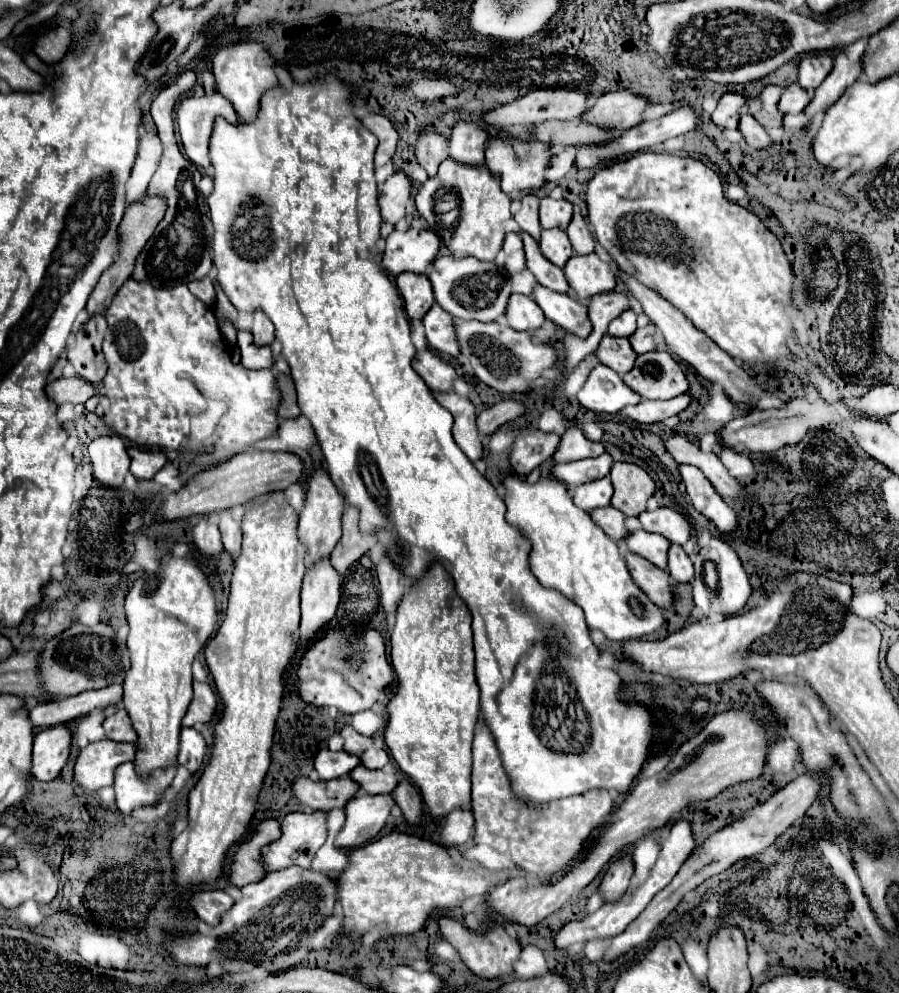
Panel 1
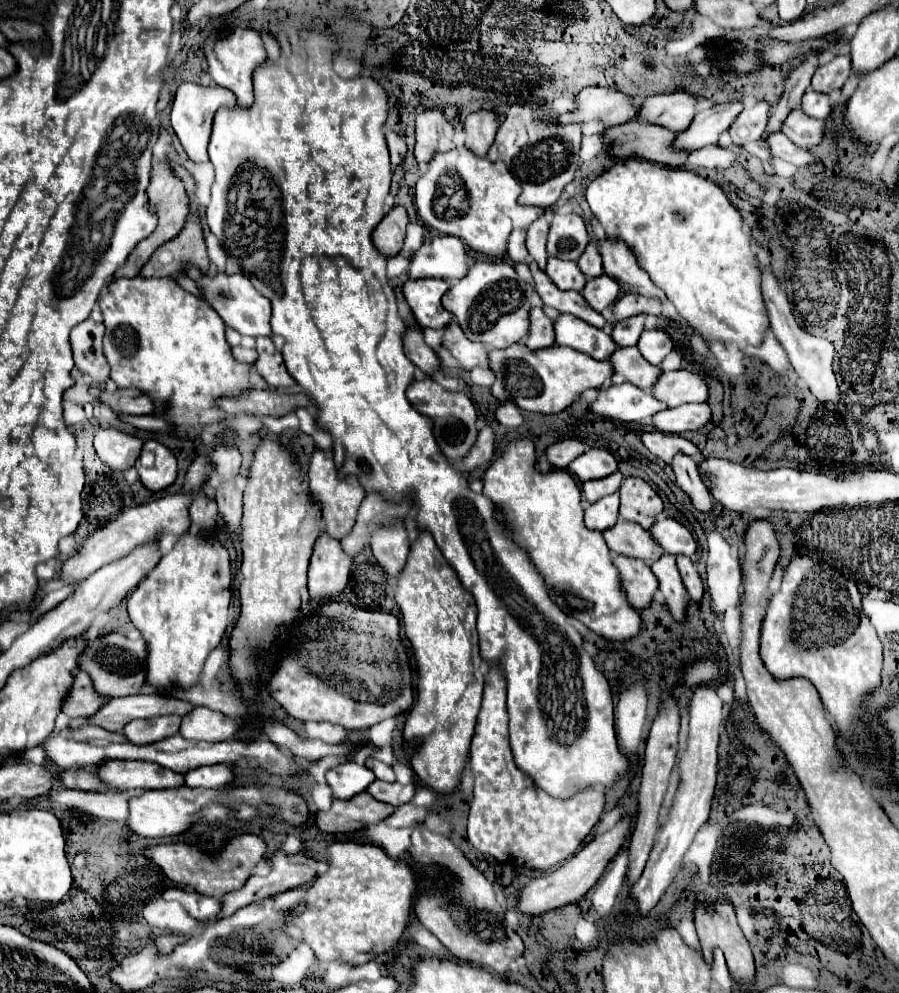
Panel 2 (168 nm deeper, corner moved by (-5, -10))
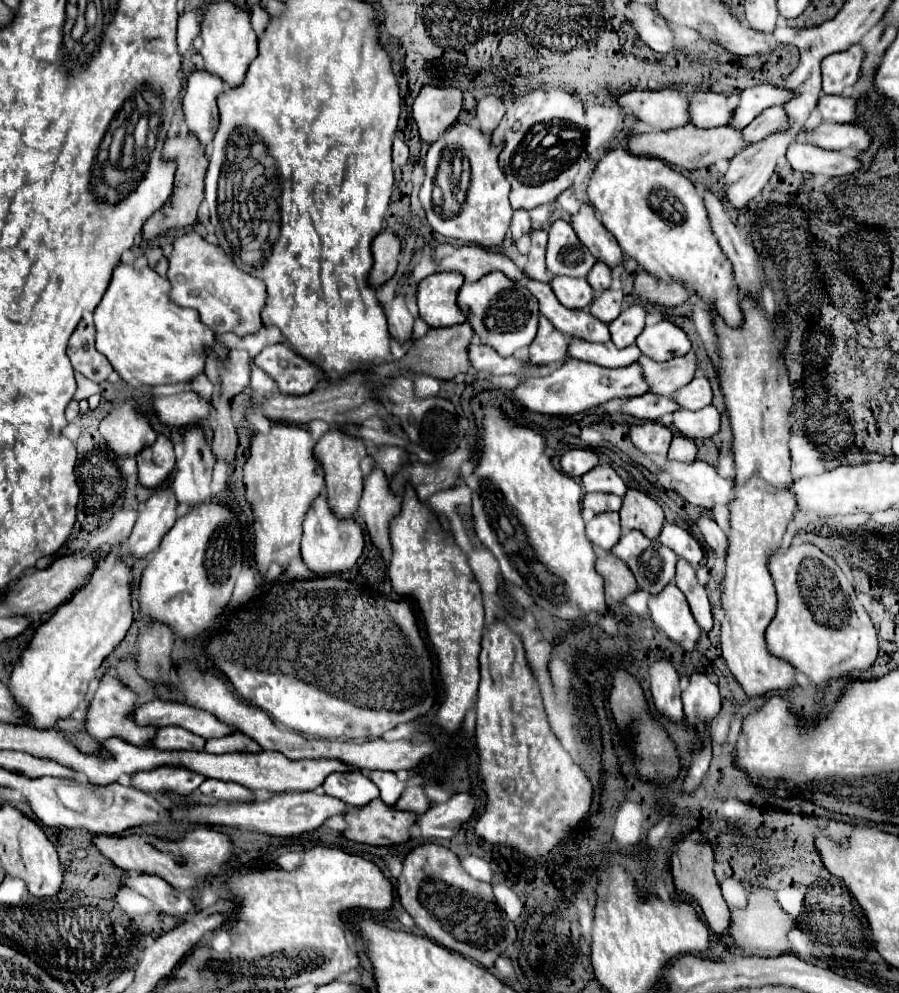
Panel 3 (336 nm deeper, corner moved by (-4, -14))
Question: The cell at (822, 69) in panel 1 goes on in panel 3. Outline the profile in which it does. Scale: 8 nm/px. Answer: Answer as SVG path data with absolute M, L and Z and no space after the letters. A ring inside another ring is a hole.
M851 45L849 49L823 59L823 91L831 95L841 95L847 87L855 85L863 59L865 51L861 49L861 45Z

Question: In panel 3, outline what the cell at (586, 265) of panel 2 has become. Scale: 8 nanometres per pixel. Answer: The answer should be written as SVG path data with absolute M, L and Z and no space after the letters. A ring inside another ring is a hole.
M597 263L591 273L587 275L587 281L589 285L595 289L595 293L603 293L611 287L611 281L613 281L613 275L611 275L611 269L605 265L605 263Z

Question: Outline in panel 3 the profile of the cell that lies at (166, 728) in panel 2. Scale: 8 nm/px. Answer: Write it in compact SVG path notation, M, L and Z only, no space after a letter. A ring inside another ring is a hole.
M159 727L157 737L153 741L153 747L161 751L203 751L205 739L199 735L193 735L191 731L183 727Z

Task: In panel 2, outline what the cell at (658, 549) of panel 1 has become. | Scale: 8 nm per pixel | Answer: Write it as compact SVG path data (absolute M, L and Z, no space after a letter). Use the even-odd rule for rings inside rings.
M664 553L660 559L656 559L656 563L650 563L650 569L660 581L660 591L666 597L666 605L668 605L672 617L682 621L686 605L688 605L688 595L686 595L686 589L682 585L680 573L676 569L674 555Z

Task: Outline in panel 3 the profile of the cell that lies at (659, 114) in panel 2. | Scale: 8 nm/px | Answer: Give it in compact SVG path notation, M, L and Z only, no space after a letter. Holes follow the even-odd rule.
M693 93L689 117L697 127L721 127L731 121L735 103L729 105L729 97L723 93Z

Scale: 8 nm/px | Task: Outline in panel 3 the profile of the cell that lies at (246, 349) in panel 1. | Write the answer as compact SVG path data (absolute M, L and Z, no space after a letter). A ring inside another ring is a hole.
M283 343L265 347L257 355L255 363L267 375L271 375L277 381L281 393L287 395L305 395L317 383L327 381L327 375L323 375L319 367L311 367L307 359L299 359L299 355L295 355L295 351Z

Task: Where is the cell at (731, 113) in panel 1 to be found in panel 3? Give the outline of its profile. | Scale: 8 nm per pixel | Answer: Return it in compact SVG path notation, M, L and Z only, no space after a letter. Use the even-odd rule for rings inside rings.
M769 107L767 111L763 111L755 121L751 121L745 129L743 129L743 137L749 143L761 141L767 135L773 135L781 129L789 127L789 117L787 111L783 107Z

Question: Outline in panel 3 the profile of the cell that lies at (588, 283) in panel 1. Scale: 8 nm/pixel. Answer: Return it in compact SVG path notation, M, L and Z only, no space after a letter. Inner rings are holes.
M609 289L601 293L589 307L591 315L595 315L603 323L611 323L619 317L621 313L621 303L623 303L623 291L621 289Z

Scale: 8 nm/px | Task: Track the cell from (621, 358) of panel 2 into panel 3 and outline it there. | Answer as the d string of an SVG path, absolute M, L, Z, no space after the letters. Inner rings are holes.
M641 355L639 365L645 371L645 379L651 385L651 391L657 395L675 395L679 387L691 383L697 371L697 361L687 357L675 357L659 363Z

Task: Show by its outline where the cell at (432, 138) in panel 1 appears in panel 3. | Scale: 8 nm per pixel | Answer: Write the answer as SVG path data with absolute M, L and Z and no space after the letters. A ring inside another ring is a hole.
M423 87L413 103L413 117L425 143L437 141L455 123L463 107L463 91L451 87Z

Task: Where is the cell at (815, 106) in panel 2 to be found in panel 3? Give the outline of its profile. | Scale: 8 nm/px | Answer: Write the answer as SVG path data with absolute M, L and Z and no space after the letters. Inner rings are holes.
M821 95L819 111L827 123L855 123L857 121L857 101L843 95Z

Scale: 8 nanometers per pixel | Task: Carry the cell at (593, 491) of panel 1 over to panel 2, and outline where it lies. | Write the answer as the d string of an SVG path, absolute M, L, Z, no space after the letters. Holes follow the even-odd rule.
M612 493L608 497L602 497L596 503L586 505L584 509L584 523L588 529L598 529L604 531L612 527L618 521L618 493Z

